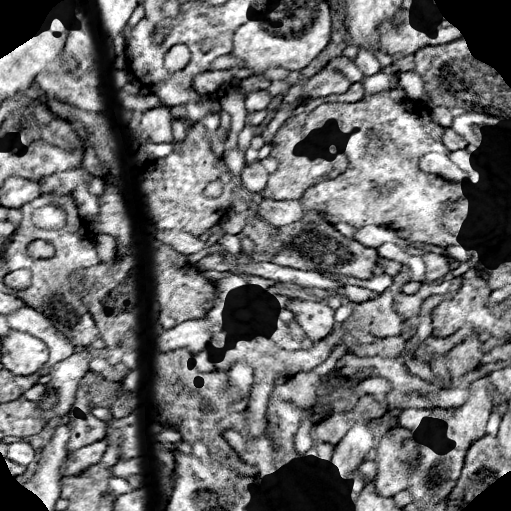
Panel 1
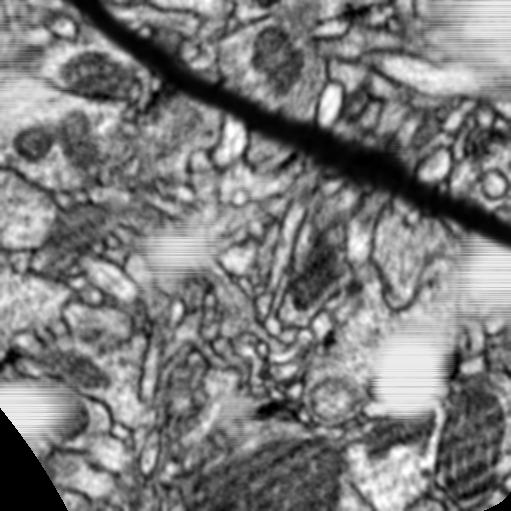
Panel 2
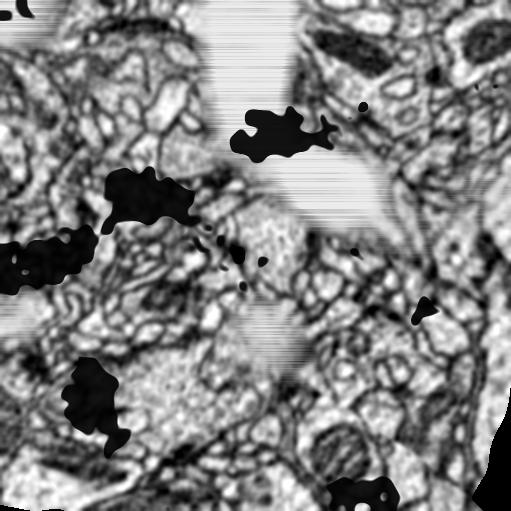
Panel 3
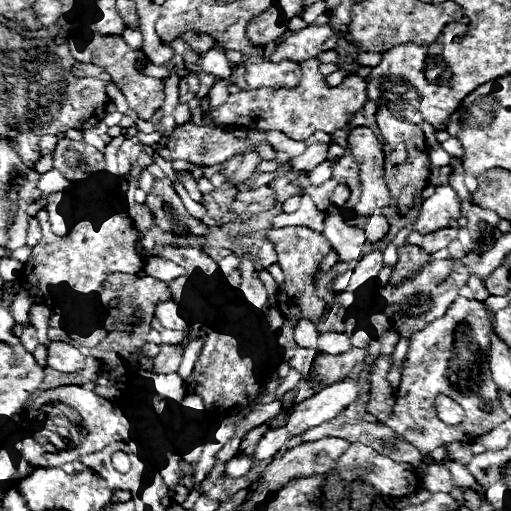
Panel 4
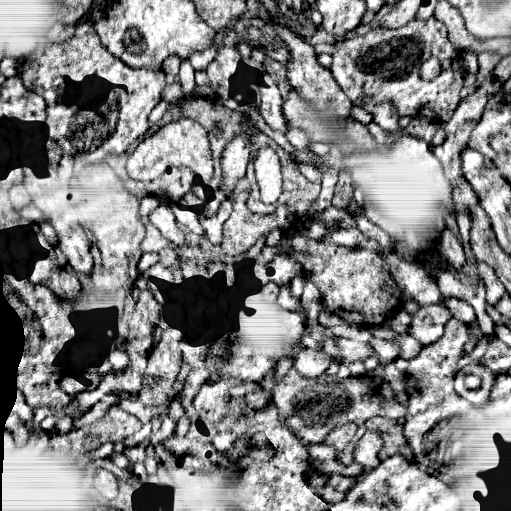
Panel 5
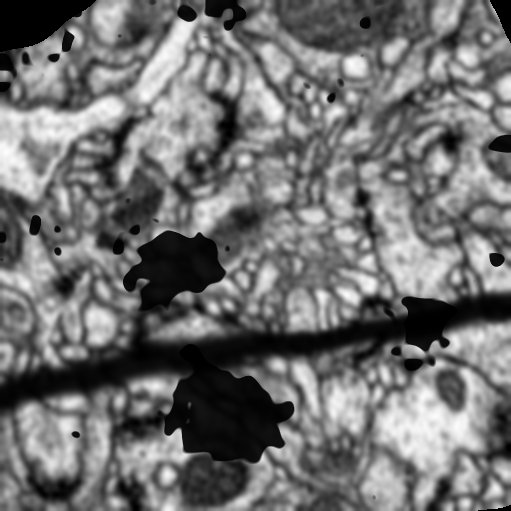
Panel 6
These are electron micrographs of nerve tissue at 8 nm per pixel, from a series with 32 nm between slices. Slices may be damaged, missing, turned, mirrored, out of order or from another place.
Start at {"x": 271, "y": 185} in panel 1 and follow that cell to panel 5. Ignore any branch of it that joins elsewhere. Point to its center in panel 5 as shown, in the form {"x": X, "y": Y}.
{"x": 315, "y": 407}

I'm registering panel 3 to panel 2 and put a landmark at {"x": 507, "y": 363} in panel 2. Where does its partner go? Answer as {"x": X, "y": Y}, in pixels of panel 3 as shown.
{"x": 224, "y": 496}

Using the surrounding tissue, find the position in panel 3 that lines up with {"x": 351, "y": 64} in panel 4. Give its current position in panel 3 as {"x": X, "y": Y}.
{"x": 0, "y": 75}

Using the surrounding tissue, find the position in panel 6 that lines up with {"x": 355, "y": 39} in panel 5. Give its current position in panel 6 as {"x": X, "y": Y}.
{"x": 261, "y": 498}

